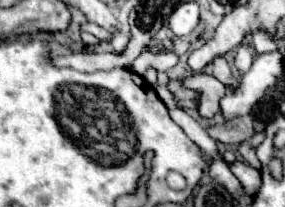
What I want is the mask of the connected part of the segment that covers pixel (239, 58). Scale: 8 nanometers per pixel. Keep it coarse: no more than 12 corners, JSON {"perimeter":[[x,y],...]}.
{"perimeter":[[250,46],[238,50],[236,66],[240,74],[250,68],[254,50]]}

